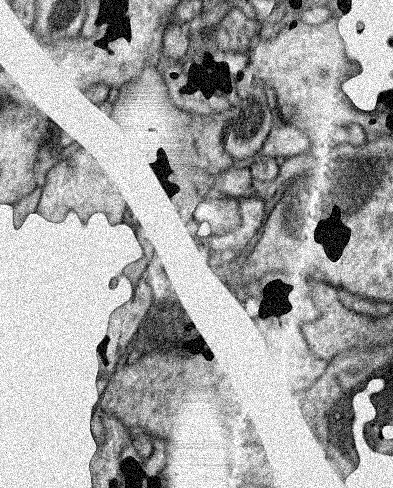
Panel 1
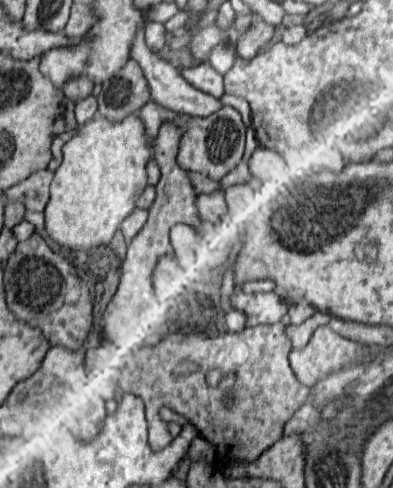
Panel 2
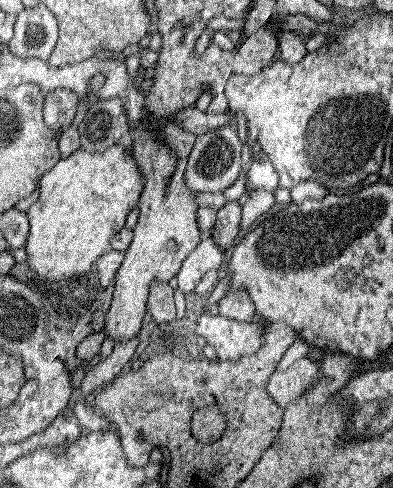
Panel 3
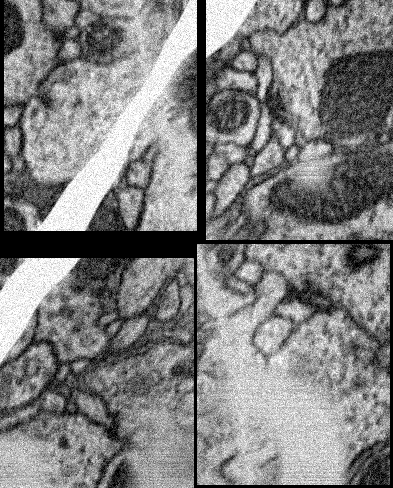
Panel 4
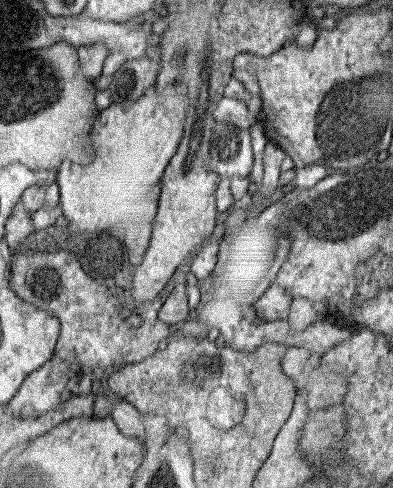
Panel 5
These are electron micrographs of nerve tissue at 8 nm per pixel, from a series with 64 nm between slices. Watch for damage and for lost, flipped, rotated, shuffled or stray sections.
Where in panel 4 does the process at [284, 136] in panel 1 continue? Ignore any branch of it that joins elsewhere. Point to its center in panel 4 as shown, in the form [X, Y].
[287, 136]

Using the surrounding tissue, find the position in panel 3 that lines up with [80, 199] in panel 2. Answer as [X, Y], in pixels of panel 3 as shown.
[58, 233]

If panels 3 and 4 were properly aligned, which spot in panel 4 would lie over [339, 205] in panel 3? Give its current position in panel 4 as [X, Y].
[352, 163]

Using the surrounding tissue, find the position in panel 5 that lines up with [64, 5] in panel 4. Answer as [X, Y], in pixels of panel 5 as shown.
[92, 57]

